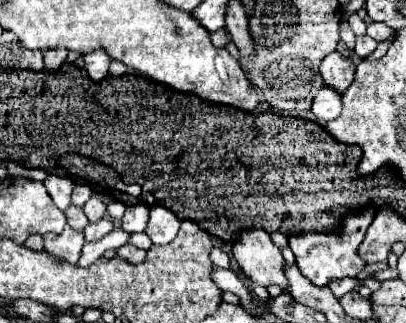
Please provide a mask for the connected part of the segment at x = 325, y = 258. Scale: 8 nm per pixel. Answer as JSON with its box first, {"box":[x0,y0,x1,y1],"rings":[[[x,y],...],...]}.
{"box":[289,203,375,287],"rings":[[[369,203],[361,211],[347,213],[345,219],[341,219],[339,231],[317,233],[317,235],[289,235],[289,247],[295,253],[295,263],[299,271],[317,287],[329,287],[331,281],[343,277],[355,277],[365,267],[365,261],[359,257],[357,249],[373,219],[375,219],[375,205]]]}

